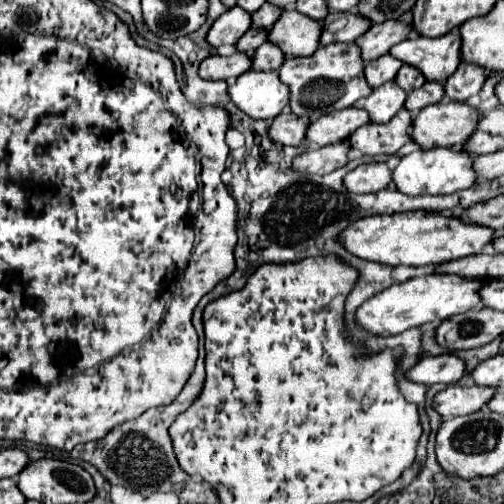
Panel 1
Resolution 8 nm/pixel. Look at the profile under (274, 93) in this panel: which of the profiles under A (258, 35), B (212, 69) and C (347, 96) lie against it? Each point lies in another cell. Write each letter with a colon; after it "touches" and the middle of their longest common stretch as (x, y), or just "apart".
A: apart
B: touches (240, 75)
C: touches (287, 86)

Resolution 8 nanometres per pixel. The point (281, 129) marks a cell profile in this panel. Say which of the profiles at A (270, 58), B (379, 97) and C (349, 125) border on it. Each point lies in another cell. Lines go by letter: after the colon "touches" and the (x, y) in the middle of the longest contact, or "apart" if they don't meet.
A: apart
B: apart
C: touches (306, 131)

